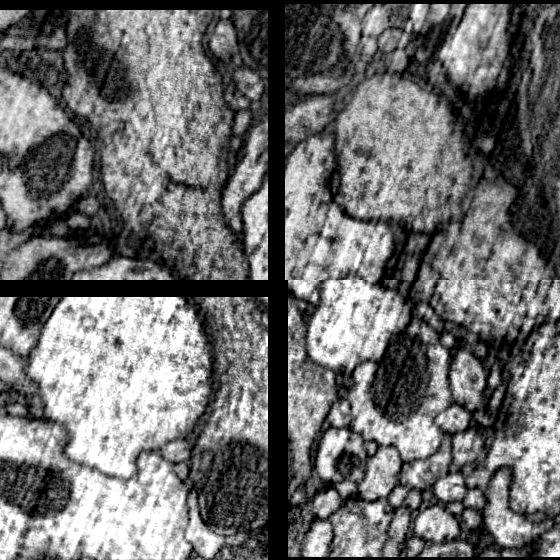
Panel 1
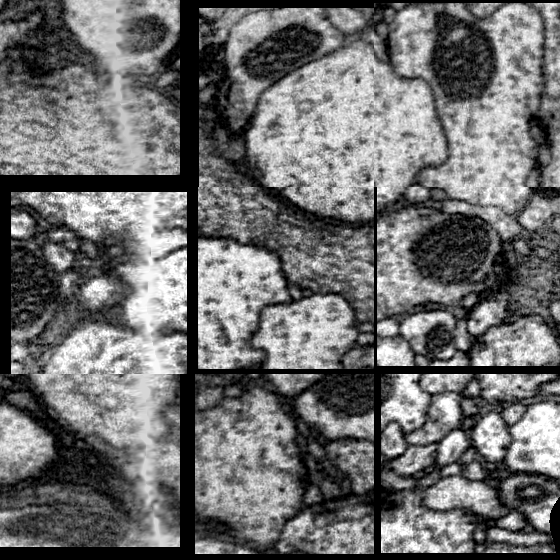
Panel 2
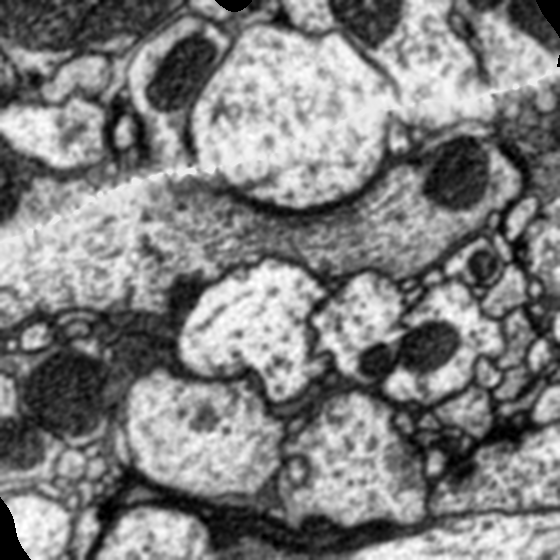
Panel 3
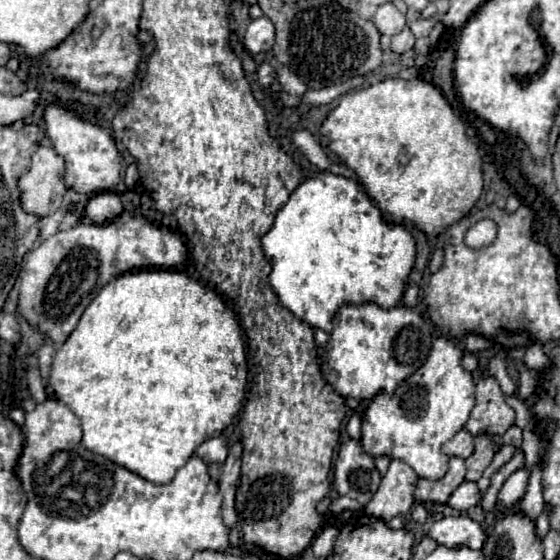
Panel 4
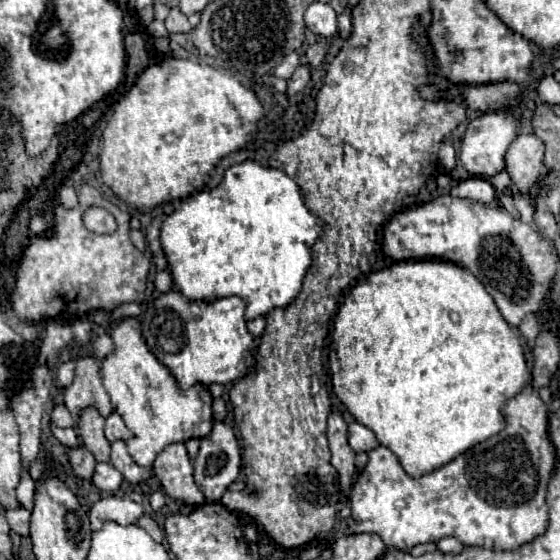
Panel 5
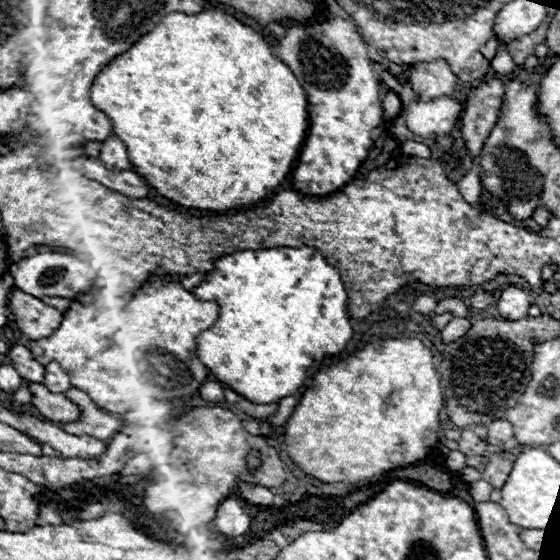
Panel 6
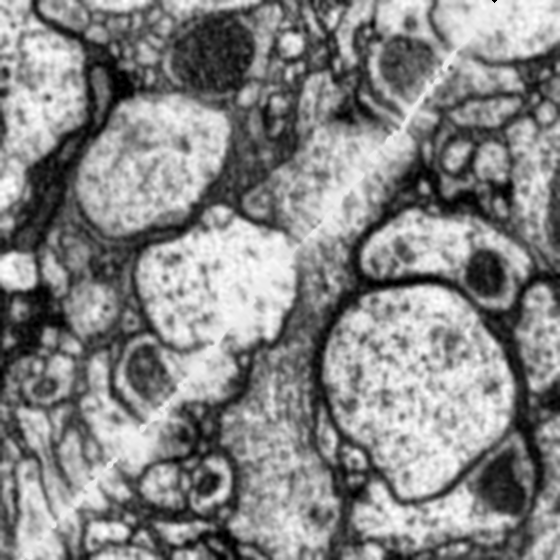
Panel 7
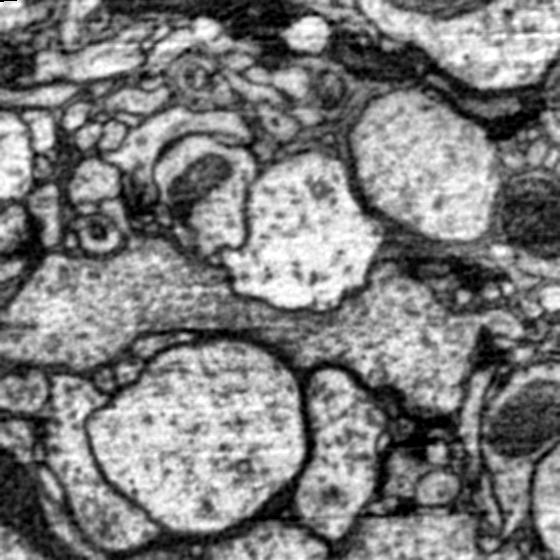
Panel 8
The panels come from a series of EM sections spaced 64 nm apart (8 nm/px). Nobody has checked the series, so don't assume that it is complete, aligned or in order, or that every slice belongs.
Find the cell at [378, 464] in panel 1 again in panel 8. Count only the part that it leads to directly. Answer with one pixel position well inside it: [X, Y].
[95, 180]

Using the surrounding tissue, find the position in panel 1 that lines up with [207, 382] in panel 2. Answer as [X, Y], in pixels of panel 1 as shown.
[405, 240]

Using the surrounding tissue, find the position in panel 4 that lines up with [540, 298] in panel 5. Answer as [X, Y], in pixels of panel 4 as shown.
[37, 310]

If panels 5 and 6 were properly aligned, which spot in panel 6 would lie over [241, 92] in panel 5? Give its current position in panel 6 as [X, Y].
[417, 362]

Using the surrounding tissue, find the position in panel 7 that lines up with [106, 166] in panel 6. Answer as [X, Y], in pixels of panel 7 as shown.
[341, 463]

